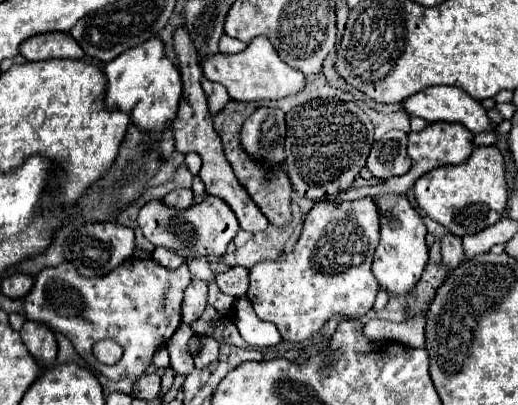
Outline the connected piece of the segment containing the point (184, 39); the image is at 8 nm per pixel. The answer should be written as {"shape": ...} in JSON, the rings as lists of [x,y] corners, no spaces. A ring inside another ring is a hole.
{"shape":[[[185,27],[177,29],[175,31],[175,51],[177,51],[177,59],[179,59],[179,69],[181,69],[181,79],[183,79],[183,97],[181,97],[181,105],[179,105],[179,111],[171,123],[171,131],[173,131],[173,137],[175,137],[175,149],[181,151],[181,153],[187,153],[187,151],[195,151],[201,155],[203,159],[203,167],[199,171],[199,177],[205,185],[205,191],[209,195],[217,195],[221,197],[223,201],[227,201],[233,209],[233,213],[237,215],[239,219],[239,225],[241,229],[245,231],[251,231],[251,233],[257,233],[257,231],[265,231],[269,221],[267,217],[259,211],[259,207],[255,207],[253,199],[249,199],[247,191],[243,191],[239,179],[235,177],[229,161],[225,159],[225,153],[223,153],[223,145],[221,145],[221,139],[219,135],[215,133],[213,129],[213,117],[209,113],[209,107],[207,107],[207,97],[201,89],[201,65],[199,65],[199,59],[197,59],[197,53],[195,53],[195,47],[191,47],[191,39],[189,39],[189,33]]]}

